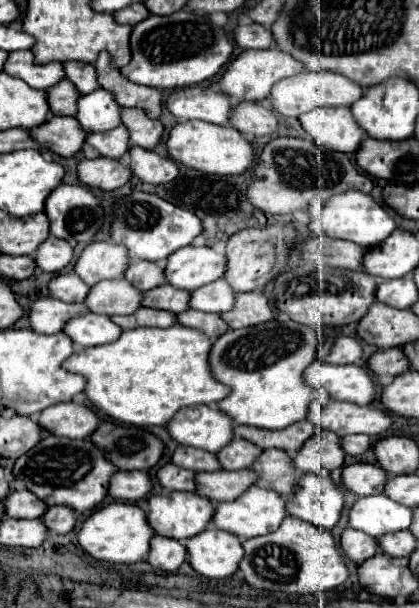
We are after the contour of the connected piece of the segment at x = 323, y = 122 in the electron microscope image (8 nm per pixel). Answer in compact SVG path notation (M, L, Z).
M315 108L299 116L299 122L317 146L327 146L335 152L355 152L365 136L351 118L349 108Z

